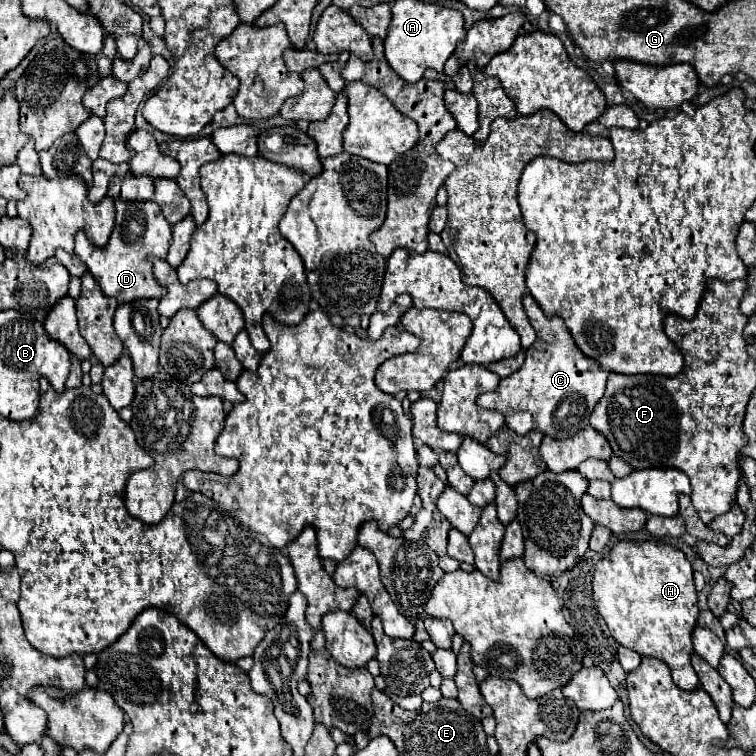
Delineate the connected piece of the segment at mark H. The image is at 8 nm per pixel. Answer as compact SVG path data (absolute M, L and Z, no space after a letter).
M621 540L593 574L593 600L611 636L625 648L663 660L681 690L695 690L699 678L691 666L691 632L697 626L697 592L693 568L685 554L661 542Z

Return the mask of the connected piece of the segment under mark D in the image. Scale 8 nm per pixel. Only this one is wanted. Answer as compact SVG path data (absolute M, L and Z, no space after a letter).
M115 200L117 222L111 234L111 240L105 248L97 248L85 240L85 234L79 232L75 236L75 256L85 262L87 270L93 274L95 282L101 286L103 294L115 298L119 304L141 300L141 298L161 298L165 288L161 288L153 280L153 258L165 260L169 242L171 242L171 226L163 220L161 210L153 202L145 204L121 204Z

